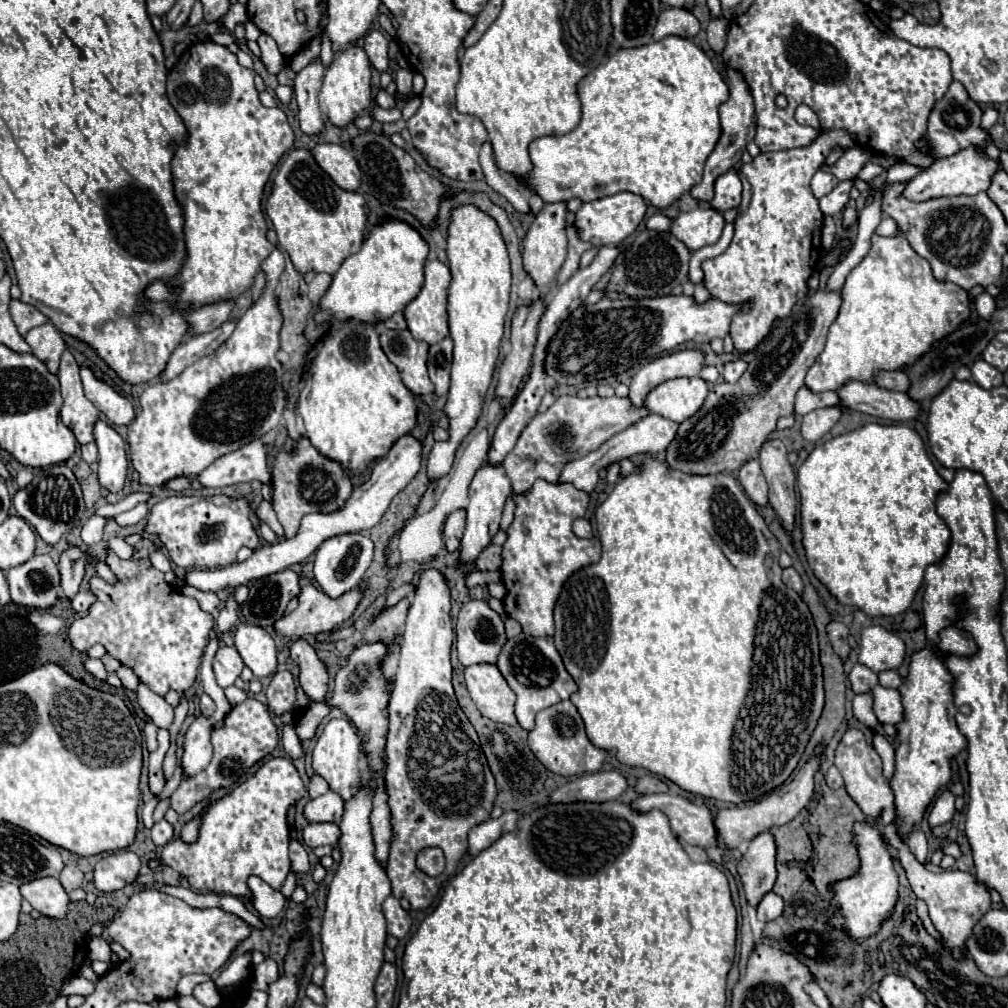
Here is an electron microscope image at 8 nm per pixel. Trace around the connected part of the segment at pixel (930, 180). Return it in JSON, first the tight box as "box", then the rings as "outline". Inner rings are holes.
{"box":[904,145,1000,201],"outline":[[[972,145],[946,159],[936,159],[928,169],[924,169],[922,173],[918,173],[914,179],[908,181],[904,195],[912,201],[928,201],[934,197],[948,197],[948,195],[976,195],[990,187],[992,177],[998,169],[1000,169],[998,161],[990,159],[984,151]]]}

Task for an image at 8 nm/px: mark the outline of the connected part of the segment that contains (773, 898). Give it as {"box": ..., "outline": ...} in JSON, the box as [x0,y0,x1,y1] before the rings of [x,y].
{"box":[756,893,784,923],"outline":[[[768,893],[768,895],[764,895],[764,899],[756,911],[758,911],[758,921],[762,921],[762,923],[778,919],[784,913],[784,899],[776,893]]]}

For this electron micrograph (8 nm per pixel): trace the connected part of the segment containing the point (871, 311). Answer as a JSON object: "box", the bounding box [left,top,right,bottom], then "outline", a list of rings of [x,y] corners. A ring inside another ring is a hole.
{"box":[806,237,970,393],"outline":[[[872,237],[872,249],[860,265],[856,265],[842,287],[842,307],[836,321],[830,325],[828,341],[824,351],[818,355],[814,367],[806,375],[806,387],[812,393],[838,391],[848,381],[862,381],[868,385],[876,383],[878,371],[896,371],[912,367],[932,345],[950,335],[962,321],[970,317],[968,293],[954,285],[936,281],[930,265],[922,259],[908,243],[906,237]]]}

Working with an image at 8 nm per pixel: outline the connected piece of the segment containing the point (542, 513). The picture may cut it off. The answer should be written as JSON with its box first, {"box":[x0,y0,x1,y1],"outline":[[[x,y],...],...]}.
{"box":[502,479,600,637],"outline":[[[538,479],[538,481],[534,483],[534,487],[532,487],[526,495],[514,495],[514,499],[516,499],[514,521],[512,521],[512,525],[508,527],[508,531],[506,531],[506,533],[508,533],[508,539],[506,539],[506,543],[502,545],[502,579],[504,579],[504,587],[508,589],[508,595],[504,597],[504,607],[506,607],[508,617],[516,619],[516,621],[522,625],[522,631],[524,631],[526,635],[544,637],[544,635],[552,635],[552,633],[554,633],[552,611],[554,611],[554,603],[556,603],[556,599],[558,599],[558,593],[560,593],[560,589],[562,589],[562,583],[564,583],[574,571],[578,571],[580,567],[586,567],[586,565],[596,563],[596,561],[600,559],[600,541],[598,541],[598,539],[580,539],[580,537],[576,537],[576,535],[572,533],[572,521],[578,519],[578,517],[584,517],[586,507],[588,507],[588,493],[584,493],[584,491],[574,491],[574,487],[570,487],[570,485],[562,487],[560,483],[550,485],[550,483],[546,483],[544,479]]]}

